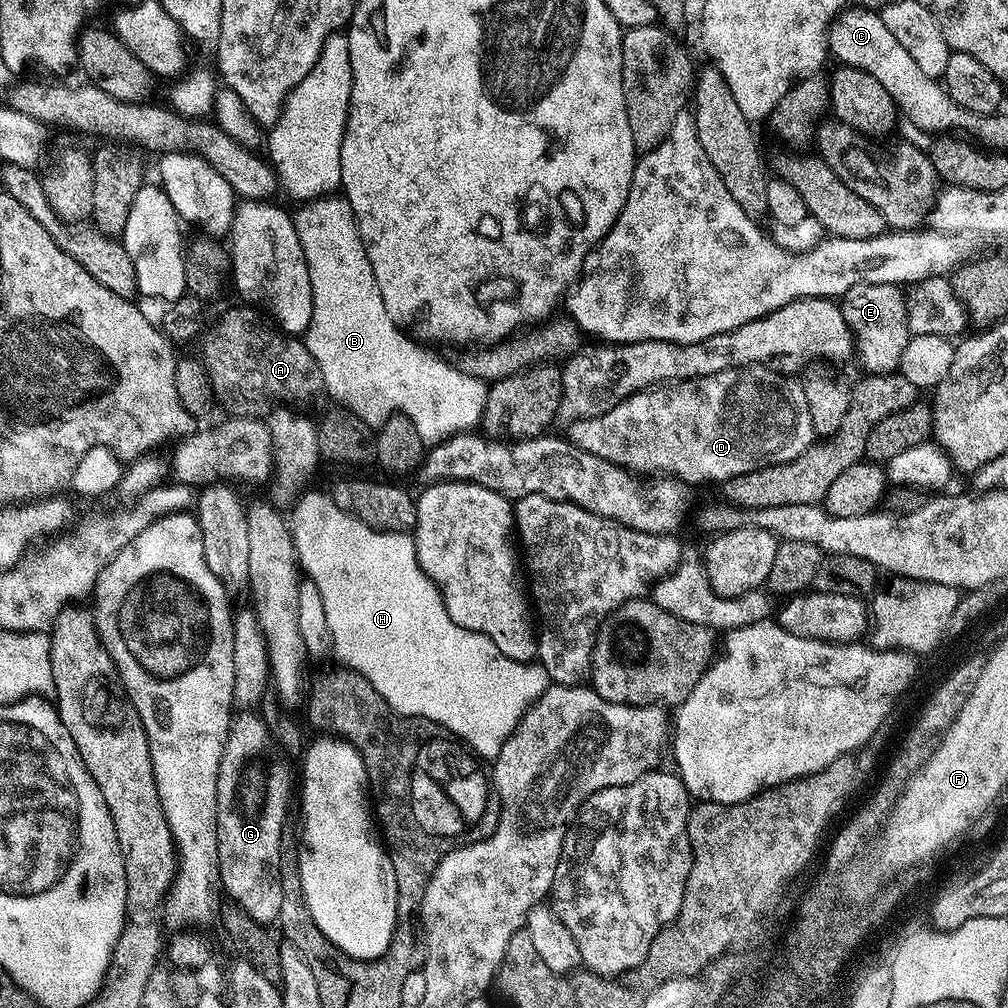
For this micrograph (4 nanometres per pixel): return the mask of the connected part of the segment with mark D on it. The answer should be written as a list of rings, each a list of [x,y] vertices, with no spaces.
[[[762,364],[727,368],[718,374],[646,388],[627,396],[614,406],[614,410],[602,416],[604,420],[597,416],[590,418],[592,424],[588,424],[588,428],[592,428],[592,432],[580,432],[580,436],[588,436],[588,440],[584,440],[584,444],[588,444],[586,451],[614,464],[624,460],[623,467],[631,470],[638,464],[648,464],[648,474],[664,473],[676,477],[684,472],[681,480],[692,476],[690,484],[694,486],[702,484],[700,476],[706,477],[708,482],[725,482],[767,464],[790,462],[814,442],[810,406],[806,406],[803,387],[775,372],[772,366]]]

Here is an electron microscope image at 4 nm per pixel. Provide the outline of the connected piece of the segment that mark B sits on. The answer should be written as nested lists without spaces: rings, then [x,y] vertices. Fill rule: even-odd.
[[[343,195],[312,200],[294,213],[294,219],[298,242],[302,242],[306,266],[310,270],[310,290],[314,302],[310,326],[302,339],[322,370],[324,392],[332,395],[339,407],[358,414],[358,418],[362,418],[362,422],[374,430],[379,430],[390,417],[397,414],[410,418],[428,446],[441,444],[456,433],[475,429],[484,413],[489,385],[470,374],[462,374],[455,363],[447,364],[431,356],[421,343],[392,321],[390,314],[386,314],[386,302],[382,302],[378,278],[374,278],[374,270],[370,266],[370,258],[366,258],[352,208]]]

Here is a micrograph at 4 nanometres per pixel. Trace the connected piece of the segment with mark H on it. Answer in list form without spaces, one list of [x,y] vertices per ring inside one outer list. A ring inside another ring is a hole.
[[[305,491],[295,501],[297,504],[292,508],[292,516],[290,512],[292,541],[296,547],[296,558],[303,575],[312,580],[314,586],[318,586],[318,594],[322,594],[322,606],[326,610],[326,619],[330,625],[332,651],[335,659],[340,659],[337,661],[343,667],[353,668],[358,674],[362,674],[362,678],[366,678],[370,682],[370,686],[374,686],[374,690],[378,690],[378,694],[382,694],[382,698],[394,711],[400,712],[404,716],[425,716],[427,720],[438,722],[443,728],[448,728],[459,736],[477,756],[488,762],[495,761],[506,738],[510,738],[510,734],[516,729],[522,717],[527,714],[532,703],[550,687],[548,672],[539,662],[506,658],[506,654],[502,654],[502,650],[498,650],[498,646],[494,646],[494,642],[490,642],[490,638],[486,634],[478,634],[458,626],[458,622],[454,622],[454,618],[450,618],[444,605],[444,599],[436,589],[436,584],[422,570],[416,557],[416,542],[411,535],[402,532],[376,532],[361,520],[355,520],[350,513],[338,510],[338,506],[327,491],[307,492]]]

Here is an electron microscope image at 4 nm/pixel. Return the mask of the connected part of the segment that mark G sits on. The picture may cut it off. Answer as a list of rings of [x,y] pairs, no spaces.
[[[244,710],[239,714],[233,715],[232,725],[228,728],[228,741],[222,750],[222,758],[218,766],[218,790],[216,791],[216,833],[218,834],[218,866],[220,867],[220,883],[223,891],[228,891],[227,899],[233,904],[237,904],[250,918],[254,918],[260,924],[269,926],[275,925],[280,918],[282,910],[282,882],[280,881],[280,842],[285,839],[284,819],[288,816],[288,791],[293,791],[294,780],[288,773],[288,768],[284,765],[285,757],[281,755],[275,744],[272,742],[270,730],[264,724],[264,719],[252,710]]]

